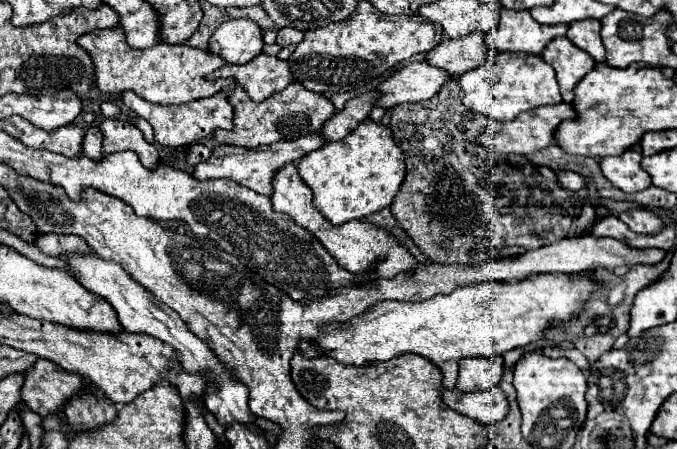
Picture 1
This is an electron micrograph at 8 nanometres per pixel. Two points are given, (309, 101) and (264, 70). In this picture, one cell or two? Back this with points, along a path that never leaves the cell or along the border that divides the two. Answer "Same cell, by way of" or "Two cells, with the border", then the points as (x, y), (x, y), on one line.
Two cells, with the border (234, 85), (241, 86), (248, 93), (249, 99), (260, 103), (271, 98), (274, 94), (282, 92), (293, 81)

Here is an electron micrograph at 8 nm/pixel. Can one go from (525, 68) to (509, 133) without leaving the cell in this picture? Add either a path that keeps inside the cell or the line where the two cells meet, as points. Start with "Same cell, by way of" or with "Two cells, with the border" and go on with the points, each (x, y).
Two cells, with the border (499, 124), (504, 123), (505, 121), (515, 120), (522, 112), (532, 111), (536, 108), (544, 107), (545, 105), (556, 105), (563, 101)

